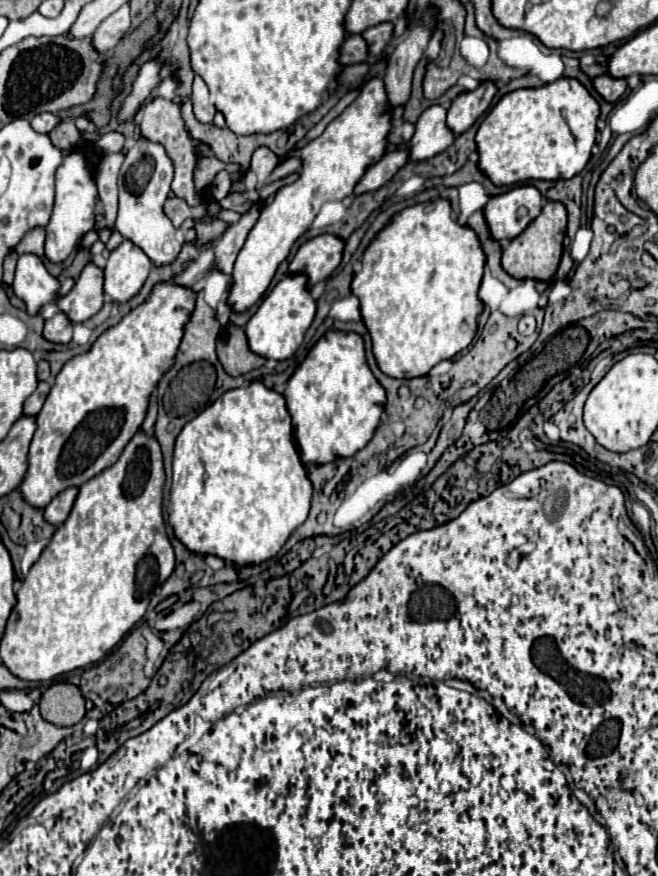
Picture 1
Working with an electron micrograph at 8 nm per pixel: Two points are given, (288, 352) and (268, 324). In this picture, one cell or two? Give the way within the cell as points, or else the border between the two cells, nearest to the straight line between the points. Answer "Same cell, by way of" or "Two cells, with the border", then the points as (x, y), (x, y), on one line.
Same cell, by way of (281, 355)

